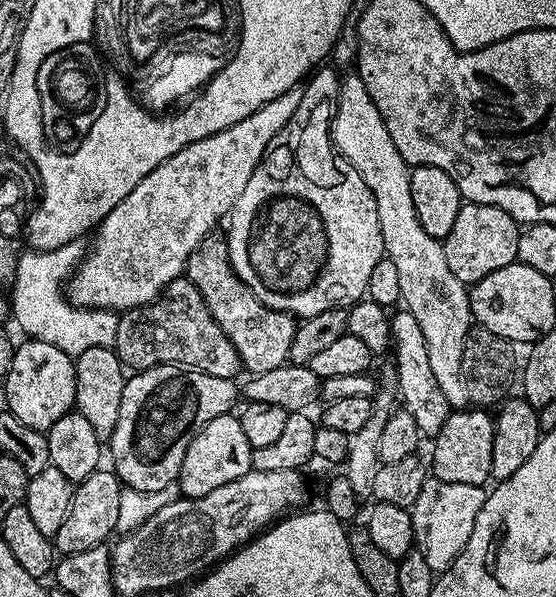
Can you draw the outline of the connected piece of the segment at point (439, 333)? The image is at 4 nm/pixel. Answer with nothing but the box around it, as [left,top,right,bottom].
[333,72,473,407]

